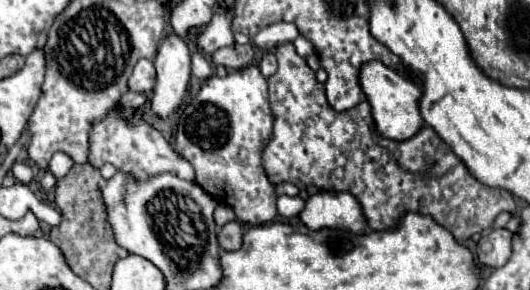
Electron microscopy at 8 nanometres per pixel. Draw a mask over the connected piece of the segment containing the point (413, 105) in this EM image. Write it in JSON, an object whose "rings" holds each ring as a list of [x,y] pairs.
{"rings":[[[371,61],[363,65],[361,69],[361,87],[371,105],[375,125],[383,137],[393,139],[393,141],[405,141],[417,135],[417,131],[425,125],[421,111],[419,111],[419,99],[423,91],[417,85],[413,85],[407,77],[401,77],[399,73],[387,69],[379,61]]]}

